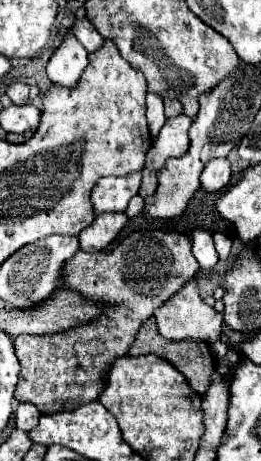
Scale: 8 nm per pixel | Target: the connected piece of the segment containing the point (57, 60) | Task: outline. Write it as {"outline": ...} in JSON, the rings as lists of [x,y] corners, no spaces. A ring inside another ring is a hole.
{"outline":[[[67,33],[61,47],[47,63],[47,75],[51,83],[73,89],[75,83],[79,83],[81,79],[81,65],[89,63],[87,55],[89,53],[85,51],[85,47],[73,35]]]}

